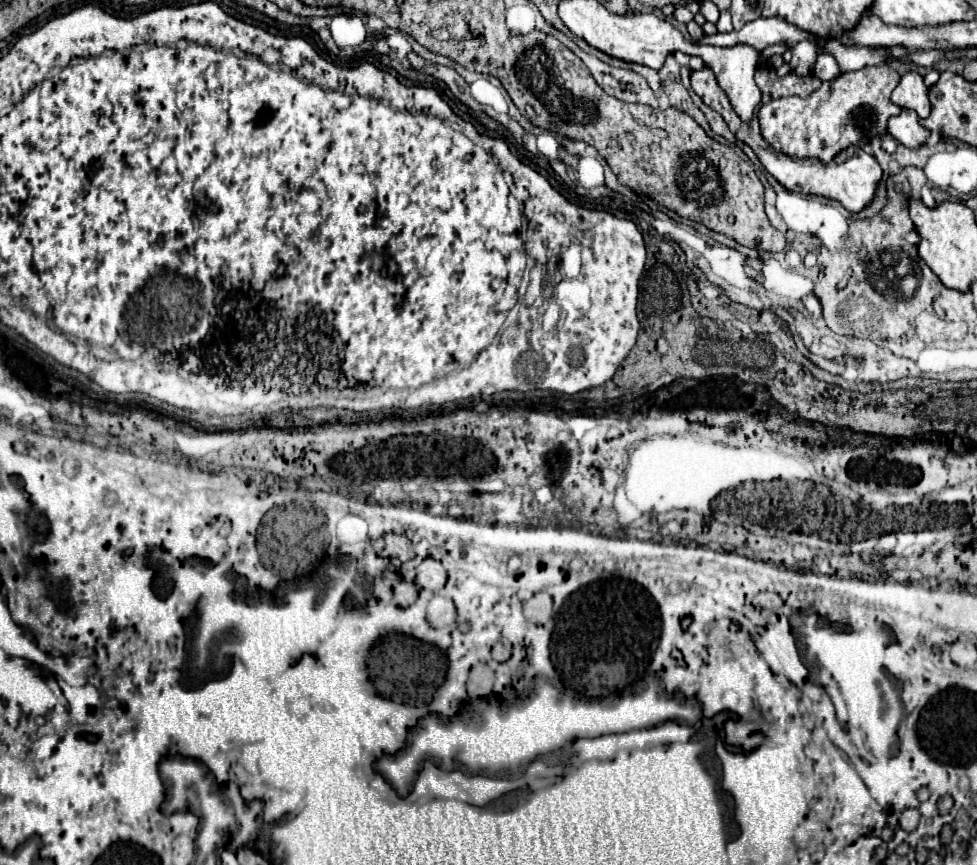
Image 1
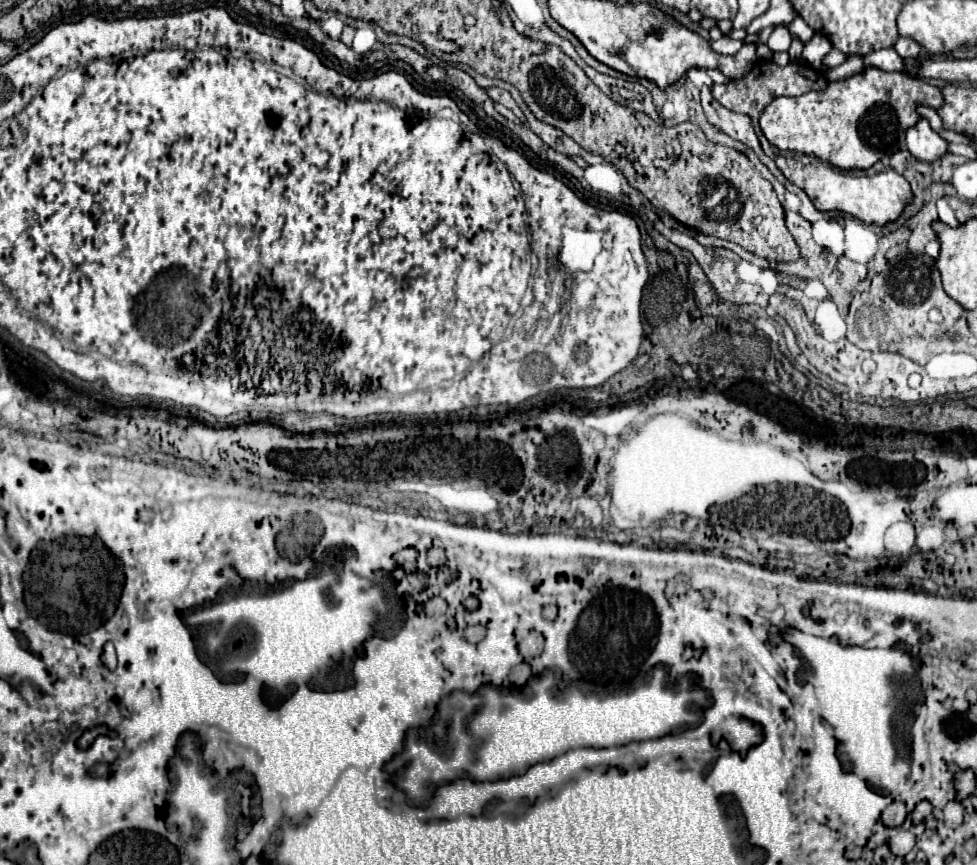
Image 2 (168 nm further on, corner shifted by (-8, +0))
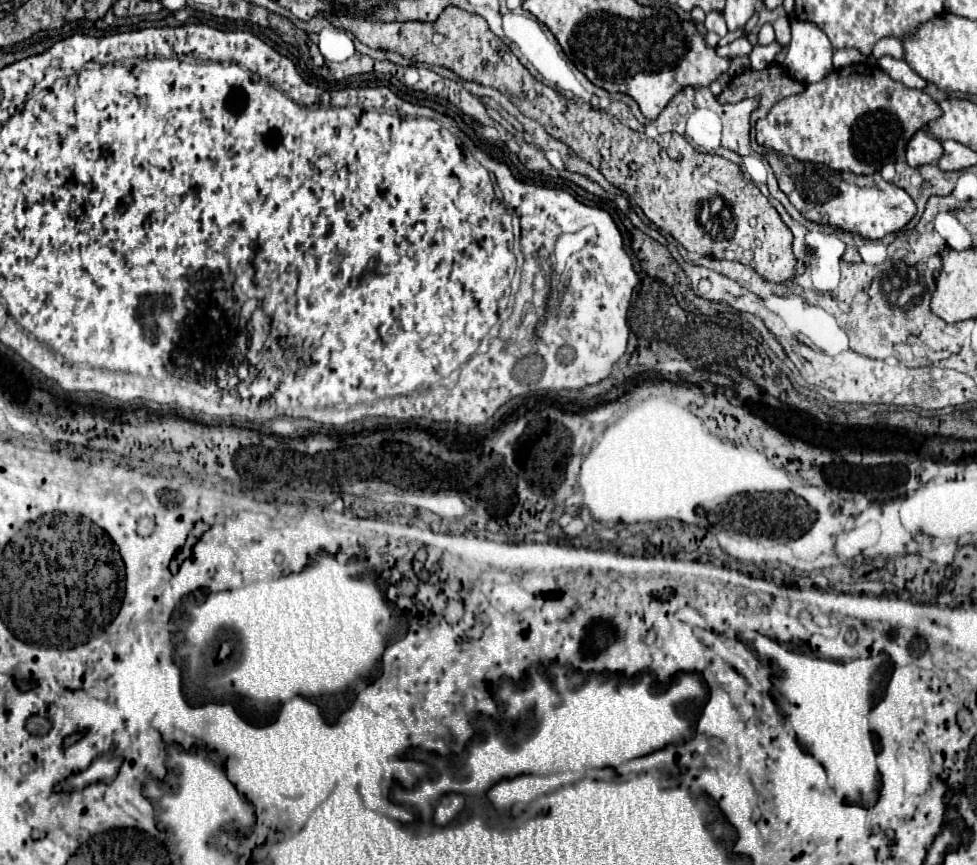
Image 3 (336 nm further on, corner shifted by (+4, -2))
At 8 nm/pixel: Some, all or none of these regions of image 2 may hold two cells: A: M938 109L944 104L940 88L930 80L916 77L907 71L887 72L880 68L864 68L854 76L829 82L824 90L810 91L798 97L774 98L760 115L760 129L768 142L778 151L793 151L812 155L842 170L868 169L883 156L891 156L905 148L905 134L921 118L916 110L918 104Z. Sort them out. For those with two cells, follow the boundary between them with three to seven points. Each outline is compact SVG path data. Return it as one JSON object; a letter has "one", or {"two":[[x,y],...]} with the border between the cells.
{"A":"one"}

